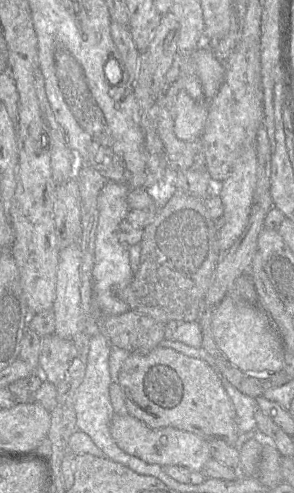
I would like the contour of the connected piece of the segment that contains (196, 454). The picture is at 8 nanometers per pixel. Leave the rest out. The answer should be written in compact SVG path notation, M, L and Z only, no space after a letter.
M114 414L110 422L110 433L120 449L149 464L179 465L203 471L204 465L211 458L208 441L196 434L174 427L151 428L130 414Z

